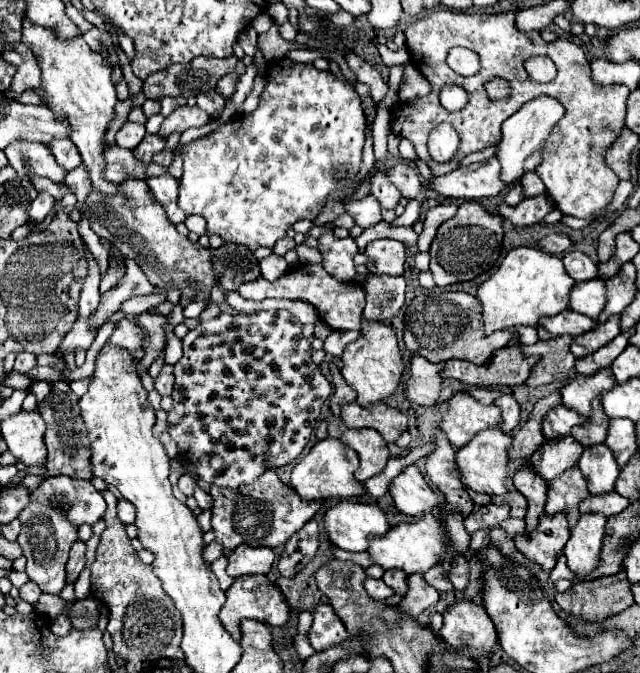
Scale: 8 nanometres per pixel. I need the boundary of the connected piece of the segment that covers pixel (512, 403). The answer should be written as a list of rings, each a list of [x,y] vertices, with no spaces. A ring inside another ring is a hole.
[[[503,394],[499,400],[495,400],[495,404],[501,408],[503,412],[503,424],[501,430],[505,434],[509,434],[513,428],[519,426],[519,404],[511,394]]]

